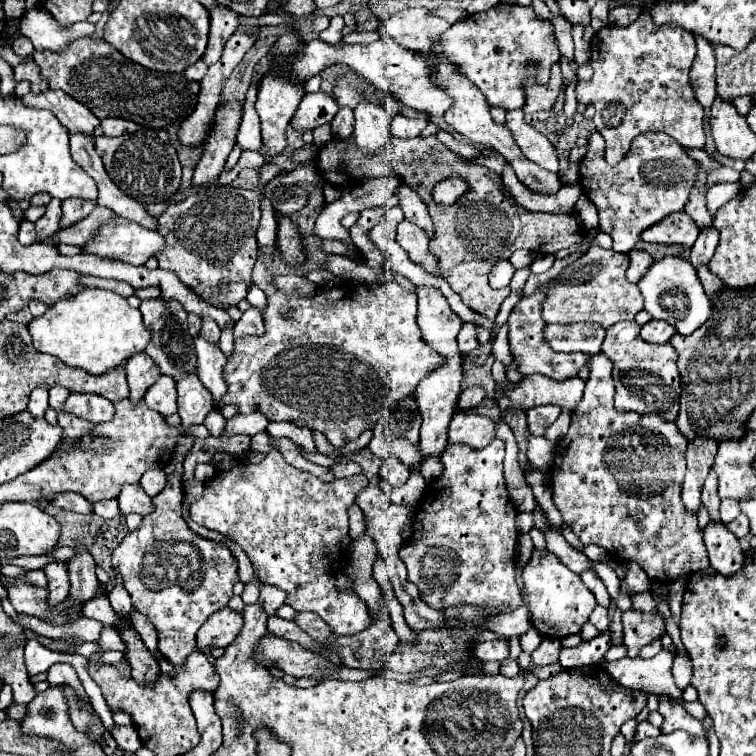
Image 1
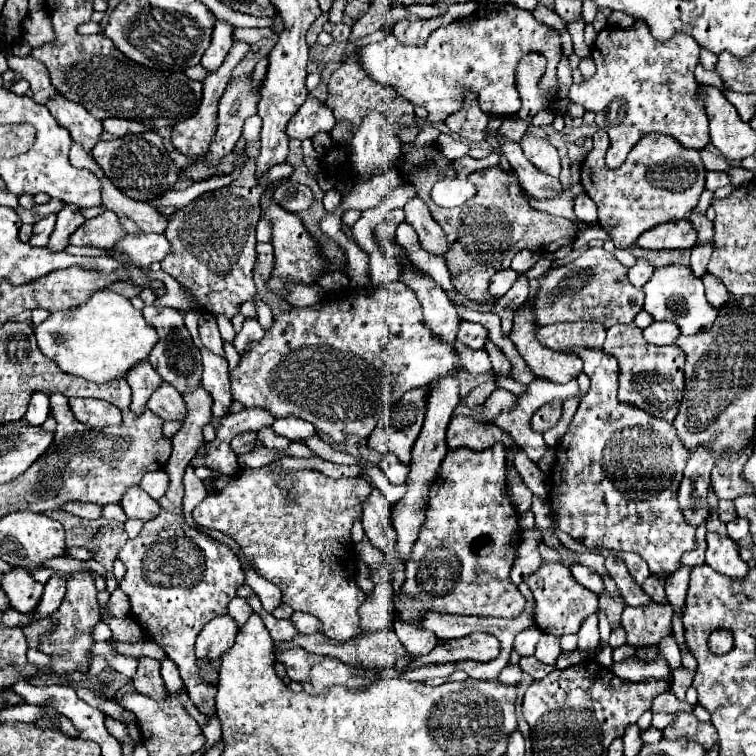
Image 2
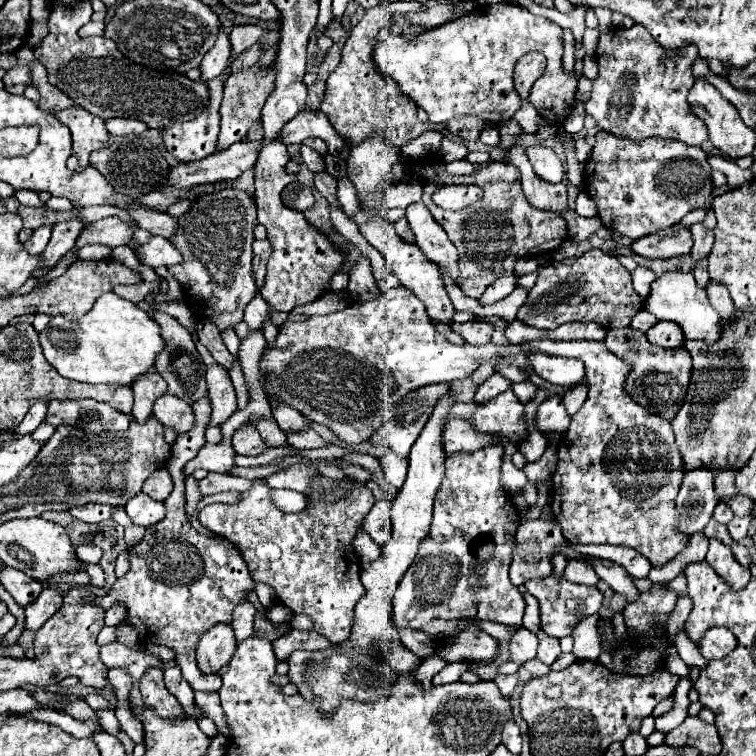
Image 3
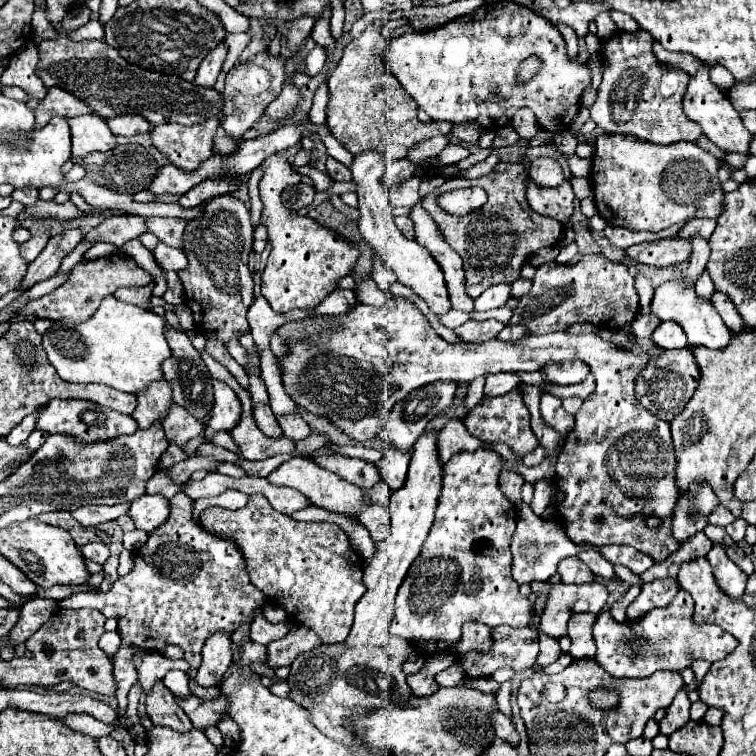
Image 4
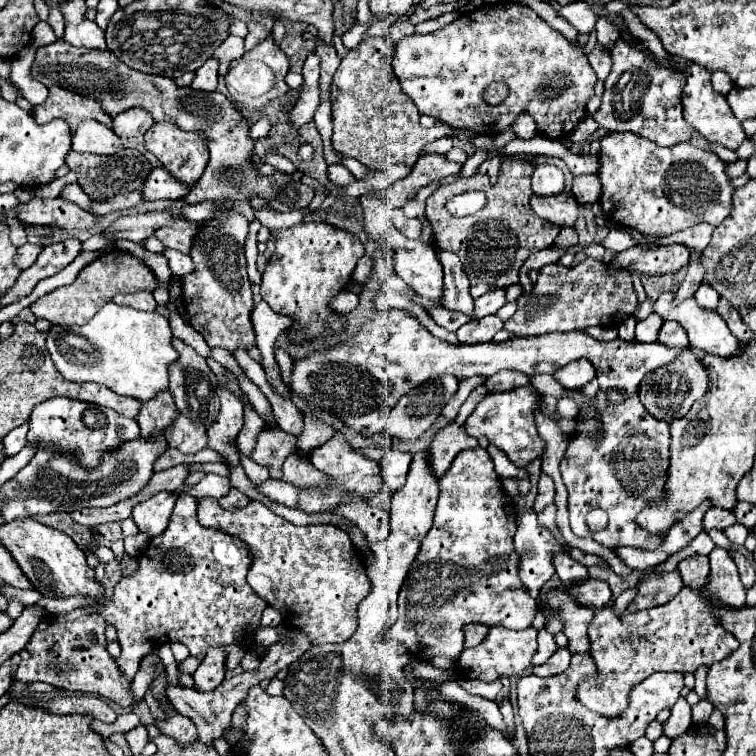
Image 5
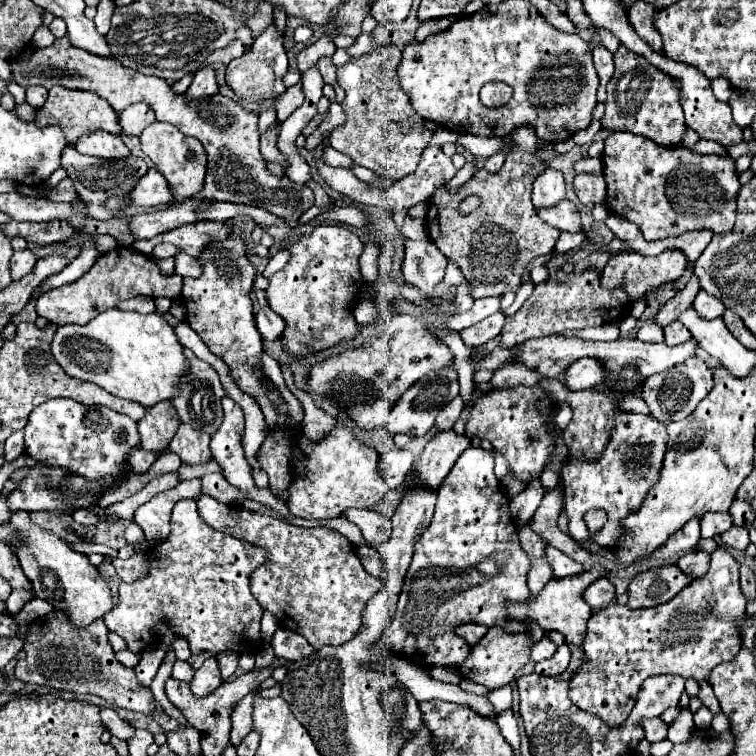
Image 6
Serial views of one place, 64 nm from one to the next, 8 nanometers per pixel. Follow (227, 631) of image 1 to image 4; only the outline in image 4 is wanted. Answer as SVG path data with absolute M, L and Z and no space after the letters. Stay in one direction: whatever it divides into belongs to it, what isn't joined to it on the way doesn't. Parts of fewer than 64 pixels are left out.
M214 632L202 646L202 664L196 674L196 682L204 688L222 680L224 672L232 664L232 638L228 632Z

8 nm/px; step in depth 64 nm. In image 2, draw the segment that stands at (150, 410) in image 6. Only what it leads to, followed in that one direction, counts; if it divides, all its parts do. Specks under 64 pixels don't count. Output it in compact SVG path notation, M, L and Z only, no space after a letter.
M140 360L136 366L132 366L126 374L126 380L132 388L132 412L140 414L146 410L146 402L148 402L148 396L160 386L162 378L160 374L152 368L152 364L148 360Z

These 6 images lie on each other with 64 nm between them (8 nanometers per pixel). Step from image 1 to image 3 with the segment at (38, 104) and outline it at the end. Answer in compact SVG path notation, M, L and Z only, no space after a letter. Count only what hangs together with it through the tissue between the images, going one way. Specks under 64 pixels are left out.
M70 106L60 112L54 112L54 116L70 128L72 132L72 150L80 156L80 168L90 164L90 152L96 148L108 146L108 130L104 126L104 120L92 116L80 106Z

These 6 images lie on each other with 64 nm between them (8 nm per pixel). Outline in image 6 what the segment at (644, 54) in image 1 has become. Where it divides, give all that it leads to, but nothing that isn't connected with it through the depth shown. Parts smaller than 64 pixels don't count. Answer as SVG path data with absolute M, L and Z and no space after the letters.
M626 46L618 48L618 52L614 54L614 64L616 70L606 84L606 112L600 124L608 130L640 134L660 146L682 144L688 126L684 124L684 114L680 106L680 80L658 70L646 58L630 52Z

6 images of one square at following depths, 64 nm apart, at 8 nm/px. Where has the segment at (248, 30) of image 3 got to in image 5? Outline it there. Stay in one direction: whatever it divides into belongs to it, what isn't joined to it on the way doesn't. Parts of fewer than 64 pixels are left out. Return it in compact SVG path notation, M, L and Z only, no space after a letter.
M228 36L220 48L214 50L214 56L220 60L220 76L224 76L228 72L228 66L232 60L240 58L242 56L242 46L244 46L244 38L238 38L238 36Z

